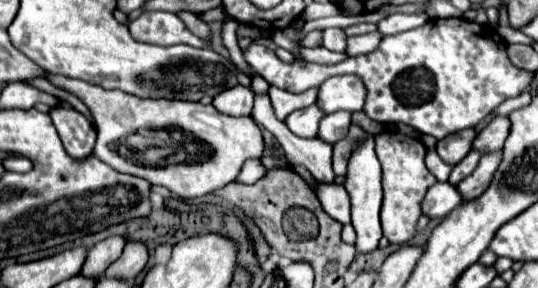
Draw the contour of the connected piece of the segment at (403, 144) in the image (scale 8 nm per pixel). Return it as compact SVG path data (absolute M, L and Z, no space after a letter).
M383 131L375 137L377 157L383 167L383 205L381 205L381 227L389 243L403 245L415 235L415 223L421 217L421 201L437 179L425 167L425 145L421 139L403 135L399 131Z

